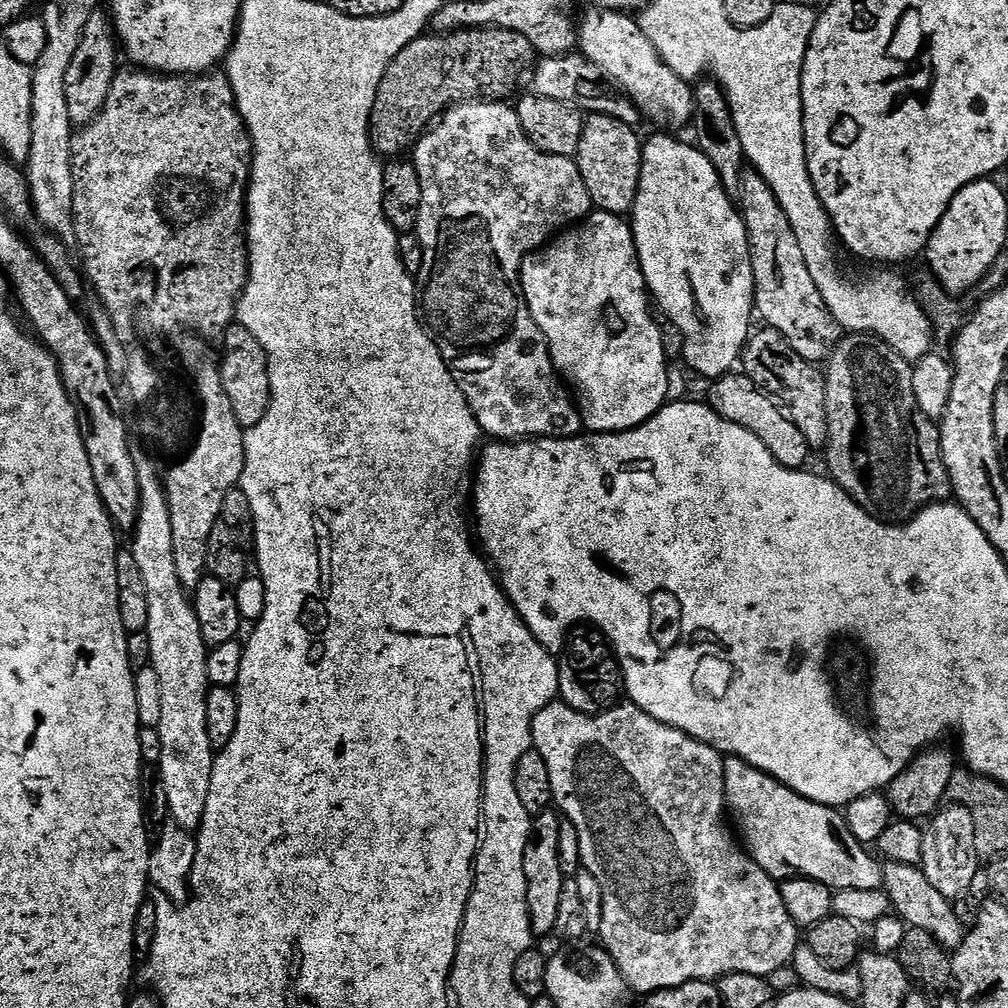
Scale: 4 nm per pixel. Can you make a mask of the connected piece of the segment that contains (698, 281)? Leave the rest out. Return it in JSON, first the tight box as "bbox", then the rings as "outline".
{"bbox":[630,136,756,378],"outline":[[[656,136],[649,144],[647,141],[643,149],[642,183],[638,186],[630,223],[651,299],[655,307],[657,304],[668,315],[667,323],[681,331],[685,339],[683,363],[688,363],[698,375],[707,378],[729,375],[735,364],[737,367],[753,331],[756,302],[754,270],[743,215],[722,186],[714,166],[710,166],[710,158],[706,158],[695,143],[683,144],[672,136]]]}

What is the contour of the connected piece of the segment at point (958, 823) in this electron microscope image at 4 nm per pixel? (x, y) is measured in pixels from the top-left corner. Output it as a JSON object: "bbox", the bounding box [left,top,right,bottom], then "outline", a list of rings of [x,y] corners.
{"bbox":[918,803,982,902],"outline":[[[949,803],[927,821],[923,833],[922,862],[918,867],[926,874],[930,886],[953,902],[967,897],[964,895],[971,890],[976,875],[982,872],[982,858],[974,846],[974,818],[970,818],[970,810]]]}

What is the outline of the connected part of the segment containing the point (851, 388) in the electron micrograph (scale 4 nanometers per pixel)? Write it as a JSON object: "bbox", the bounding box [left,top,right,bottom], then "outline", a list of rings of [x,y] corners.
{"bbox":[824,334,952,522],"outline":[[[867,334],[845,335],[826,361],[824,385],[828,411],[827,471],[854,502],[873,514],[893,512],[896,515],[893,517],[903,522],[921,508],[947,501],[952,496],[950,474],[940,449],[940,429],[922,414],[918,398],[914,398],[912,364],[899,356],[885,340]]]}

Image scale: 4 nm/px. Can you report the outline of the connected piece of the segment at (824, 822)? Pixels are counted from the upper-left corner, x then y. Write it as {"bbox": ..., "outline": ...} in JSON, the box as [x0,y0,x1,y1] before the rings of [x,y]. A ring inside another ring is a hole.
{"bbox":[724,756,884,890],"outline":[[[737,756],[727,757],[724,762],[724,802],[727,815],[748,855],[754,862],[758,862],[758,866],[762,866],[762,870],[766,870],[766,874],[770,874],[773,880],[783,882],[792,873],[814,878],[833,890],[883,889],[884,869],[881,861],[875,855],[872,857],[868,853],[871,851],[865,845],[859,844],[854,834],[850,834],[848,824],[837,809],[808,800]]]}

